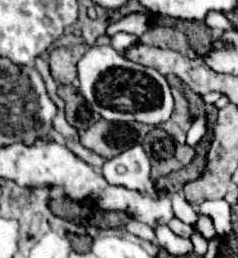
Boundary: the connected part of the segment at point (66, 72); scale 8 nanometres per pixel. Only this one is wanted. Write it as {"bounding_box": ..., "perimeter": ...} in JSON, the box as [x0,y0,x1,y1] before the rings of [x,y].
{"bounding_box":[48,45,86,83],"perimeter":[[[70,45],[70,47],[58,47],[50,53],[48,65],[54,81],[58,83],[72,83],[76,79],[76,63],[84,55],[86,45]]]}

